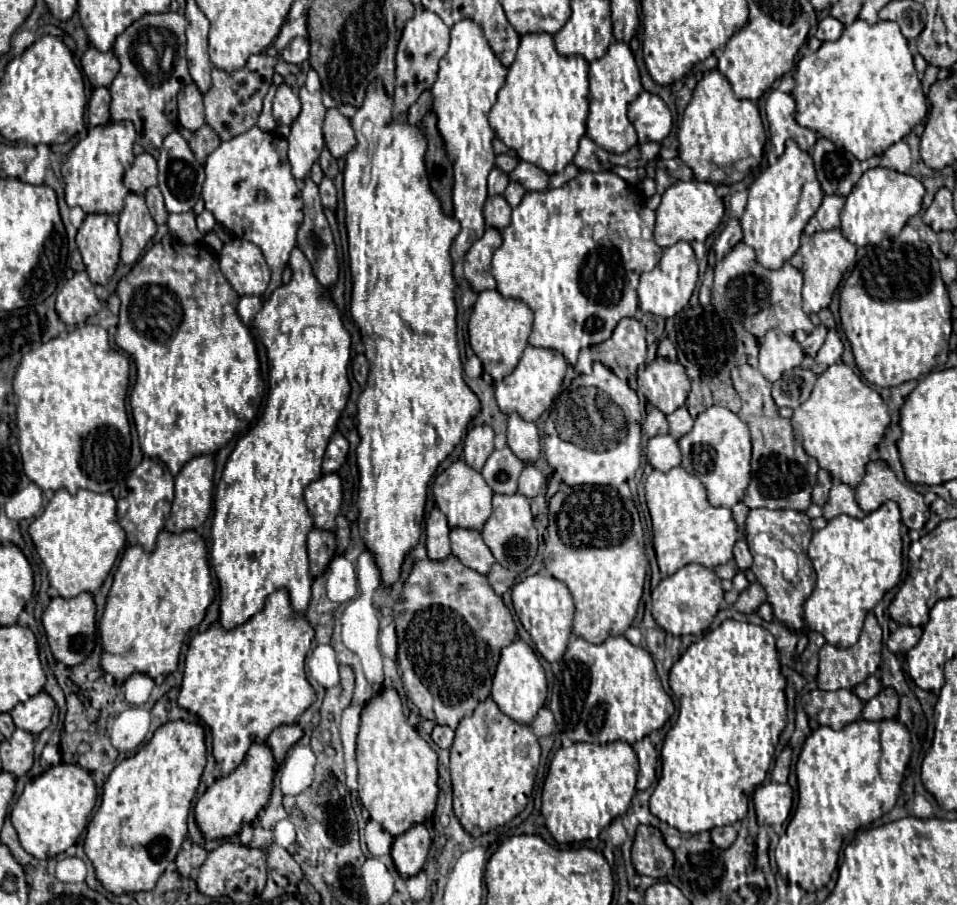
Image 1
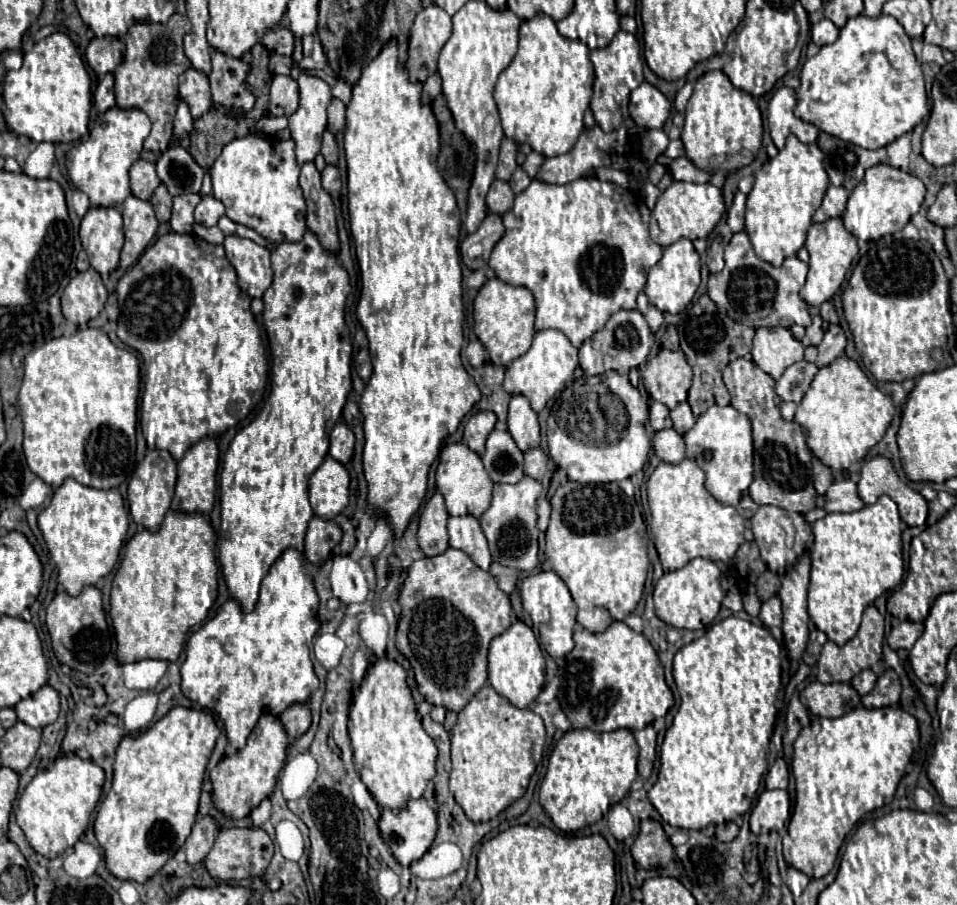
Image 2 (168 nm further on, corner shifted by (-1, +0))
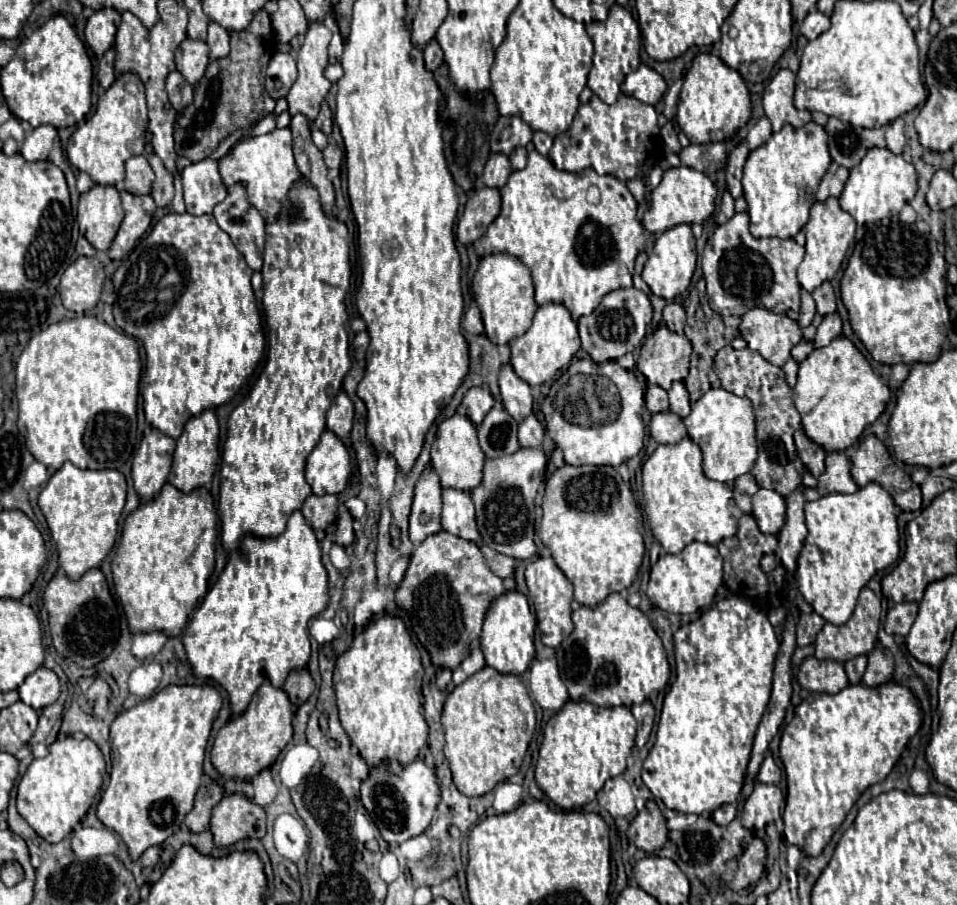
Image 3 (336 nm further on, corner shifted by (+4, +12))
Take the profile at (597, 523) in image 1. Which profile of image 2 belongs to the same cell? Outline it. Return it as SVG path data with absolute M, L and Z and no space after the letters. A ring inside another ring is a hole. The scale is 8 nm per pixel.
M567 481L551 497L551 507L553 511L547 529L545 557L551 563L551 569L565 581L573 601L579 607L577 623L587 631L605 631L607 623L615 623L615 619L625 621L625 617L637 607L643 595L643 585L649 569L649 557L645 549L647 529L635 499L627 497L617 483L581 485Z

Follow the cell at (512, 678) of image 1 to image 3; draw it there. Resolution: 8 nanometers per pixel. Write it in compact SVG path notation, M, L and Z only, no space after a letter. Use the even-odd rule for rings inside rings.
M512 589L492 599L480 635L480 647L486 665L494 667L500 673L522 675L530 667L530 661L534 659L534 631L536 631L536 617L530 613L526 595Z

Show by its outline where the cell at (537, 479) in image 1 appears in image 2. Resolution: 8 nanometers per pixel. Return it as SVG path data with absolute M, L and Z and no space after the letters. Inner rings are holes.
M541 449L527 451L525 453L525 475L541 481L545 475L545 465L547 465L547 455Z

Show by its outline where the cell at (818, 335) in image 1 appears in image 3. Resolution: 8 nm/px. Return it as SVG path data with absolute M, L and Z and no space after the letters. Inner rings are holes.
M802 289L802 307L800 307L800 319L798 319L798 325L800 327L808 327L812 323L816 315L816 305L814 305L814 299L808 291Z

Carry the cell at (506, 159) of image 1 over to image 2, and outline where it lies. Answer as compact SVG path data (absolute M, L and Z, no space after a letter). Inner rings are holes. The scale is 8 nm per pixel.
M531 151L527 157L525 157L525 163L521 165L523 169L525 169L525 173L529 175L529 177L533 177L535 173L537 173L537 169L539 169L539 165L543 163L543 155L539 155L539 153L535 153L535 151Z

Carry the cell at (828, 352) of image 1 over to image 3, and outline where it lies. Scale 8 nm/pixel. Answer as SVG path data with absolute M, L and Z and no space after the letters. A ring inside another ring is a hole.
M830 313L822 319L818 333L814 337L814 347L826 347L834 337L842 335L842 321L838 313Z

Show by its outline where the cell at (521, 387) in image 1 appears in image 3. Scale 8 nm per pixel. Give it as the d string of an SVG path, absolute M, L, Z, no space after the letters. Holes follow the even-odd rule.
M546 303L540 305L532 327L510 341L512 357L510 363L520 379L524 379L528 385L542 385L544 381L550 381L562 367L568 367L576 351L580 349L580 337L578 327L570 317L570 311L560 303Z

